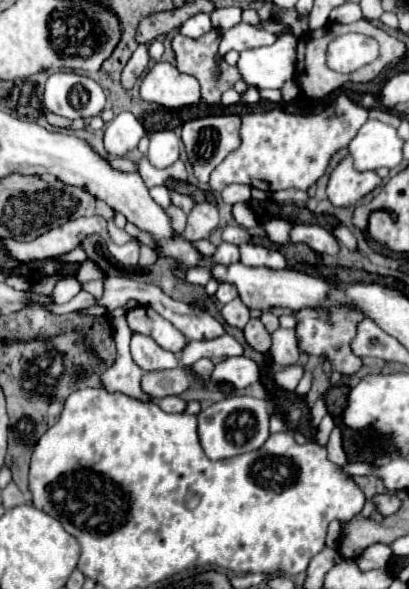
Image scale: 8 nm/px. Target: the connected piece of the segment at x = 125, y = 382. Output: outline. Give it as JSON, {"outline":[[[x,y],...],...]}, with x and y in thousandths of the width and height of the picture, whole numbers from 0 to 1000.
{"outline":[[[279,525],[269,531],[269,545],[274,545],[274,559],[279,559],[279,579],[289,589],[289,610],[279,613],[279,620],[249,637],[249,654],[264,664],[293,664],[308,667],[337,681],[372,681],[372,674],[347,664],[342,657],[342,643],[347,643],[347,626],[337,626],[337,620],[328,620],[323,606],[318,606],[318,559],[308,555],[308,525]]]}

